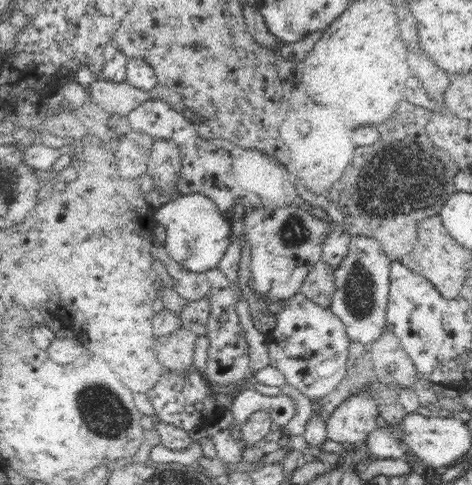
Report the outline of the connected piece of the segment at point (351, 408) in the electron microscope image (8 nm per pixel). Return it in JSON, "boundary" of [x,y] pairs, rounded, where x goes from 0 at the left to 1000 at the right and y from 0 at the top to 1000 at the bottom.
{"boundary":[[[737,819],[718,833],[703,854],[689,866],[693,887],[693,907],[697,920],[718,922],[729,918],[750,918],[761,911],[773,911],[788,887],[803,878],[801,829],[788,821],[742,821]]]}

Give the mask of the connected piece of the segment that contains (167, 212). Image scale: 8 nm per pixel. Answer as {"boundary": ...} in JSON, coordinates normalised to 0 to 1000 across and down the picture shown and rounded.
{"boundary":[[[426,398],[377,400],[331,435],[328,449],[352,474],[358,528],[405,561],[434,563],[458,553],[489,501],[487,462],[466,443],[458,419]]]}

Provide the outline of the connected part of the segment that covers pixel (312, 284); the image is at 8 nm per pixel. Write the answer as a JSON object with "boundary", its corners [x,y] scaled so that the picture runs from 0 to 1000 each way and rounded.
{"boundary":[[[684,542],[659,557],[638,590],[638,604],[682,635],[699,635],[710,598],[706,557]]]}

